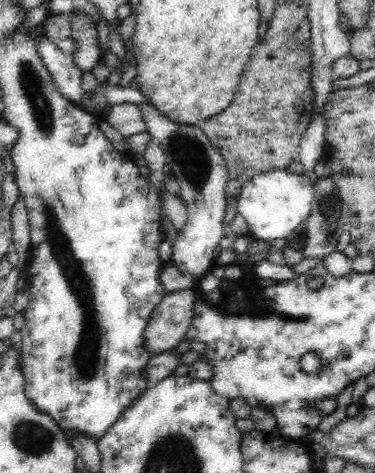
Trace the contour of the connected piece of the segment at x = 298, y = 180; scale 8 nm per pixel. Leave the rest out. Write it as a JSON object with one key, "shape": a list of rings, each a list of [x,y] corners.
{"shape":[[[286,169],[272,170],[243,183],[237,212],[246,221],[248,237],[256,241],[288,239],[310,216],[314,197],[314,185],[305,175],[290,174]]]}

